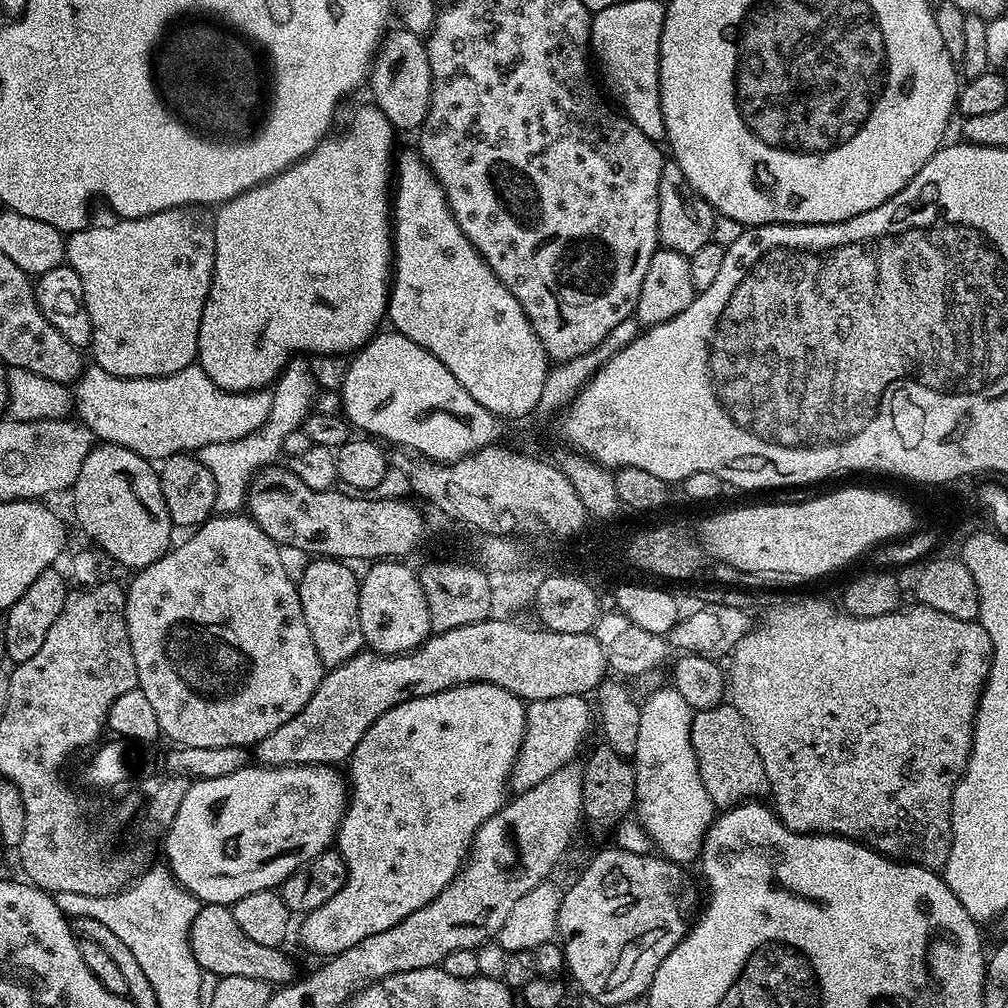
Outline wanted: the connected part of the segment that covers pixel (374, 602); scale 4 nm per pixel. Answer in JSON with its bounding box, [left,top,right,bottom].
[358,558,432,656]

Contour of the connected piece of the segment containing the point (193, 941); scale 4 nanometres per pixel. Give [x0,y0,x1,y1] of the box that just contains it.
[190,904,297,986]

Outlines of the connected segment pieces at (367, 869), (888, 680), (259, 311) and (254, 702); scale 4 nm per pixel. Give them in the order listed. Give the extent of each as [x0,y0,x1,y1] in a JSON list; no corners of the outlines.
[[300,684,525,958],[726,600,992,870],[198,106,394,392],[124,514,325,749]]

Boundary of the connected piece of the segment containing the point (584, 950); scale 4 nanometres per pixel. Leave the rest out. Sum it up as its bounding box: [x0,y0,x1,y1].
[556,846,698,1006]

